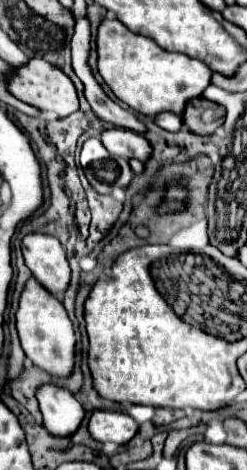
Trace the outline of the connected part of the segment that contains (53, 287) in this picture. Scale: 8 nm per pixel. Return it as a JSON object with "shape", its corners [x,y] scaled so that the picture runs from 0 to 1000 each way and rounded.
{"shape":[[[113,496],[89,538],[130,585],[219,628],[251,628],[283,598],[283,568],[243,513],[194,496]]]}

